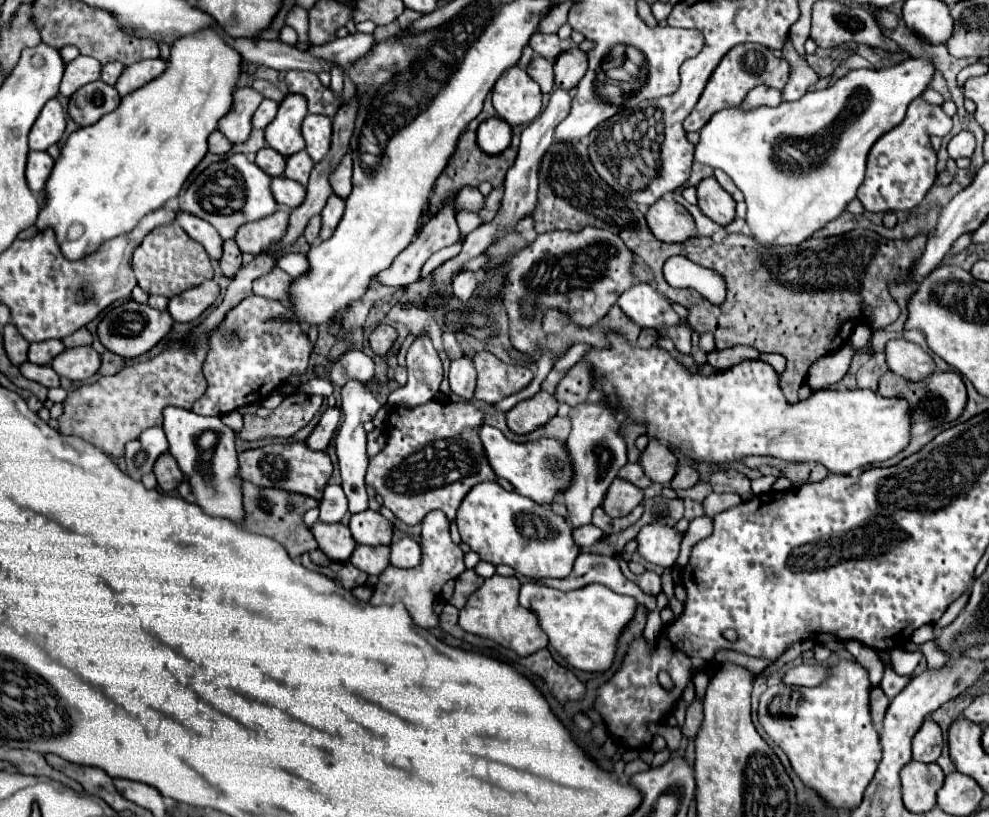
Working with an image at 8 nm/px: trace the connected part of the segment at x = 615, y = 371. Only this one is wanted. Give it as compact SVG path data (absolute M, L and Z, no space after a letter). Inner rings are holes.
M609 333L609 341L613 343L611 349L605 349L605 351L599 351L599 349L593 349L591 353L585 355L583 361L591 361L593 363L593 377L597 381L597 385L605 385L605 383L611 383L613 389L615 389L615 399L617 399L617 409L621 413L625 413L629 419L635 419L639 423L647 423L649 429L647 429L647 435L649 437L655 437L659 439L661 443L669 445L677 445L687 457L691 459L697 459L697 461L707 461L707 463L723 463L723 461L731 461L731 459L743 459L743 457L749 457L749 455L771 455L771 457L779 457L783 461L791 461L791 463L821 463L825 465L831 473L841 473L841 475L847 475L855 469L861 469L861 467L869 467L869 465L875 465L875 463L881 463L881 461L887 461L891 457L895 457L899 451L903 451L909 441L911 441L911 419L909 419L909 403L905 403L905 399L887 399L887 397L881 397L879 393L873 393L869 389L853 389L853 391L833 391L833 389L821 389L821 391L815 391L807 401L799 401L795 405L789 405L785 401L785 395L779 387L779 375L775 373L775 369L763 361L743 361L727 371L721 371L721 373L715 373L715 375L709 375L709 377L701 377L699 373L689 373L681 363L677 363L671 355L659 355L659 353L653 353L653 349L641 349L637 347L635 343L629 343L625 341L623 337L615 335L615 333Z

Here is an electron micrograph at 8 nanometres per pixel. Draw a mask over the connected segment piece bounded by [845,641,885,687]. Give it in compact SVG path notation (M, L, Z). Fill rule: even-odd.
M845 641L845 649L869 671L869 679L871 679L871 685L877 687L883 679L883 663L877 655L877 651L873 651L871 647L865 647L863 643L857 643L857 641Z

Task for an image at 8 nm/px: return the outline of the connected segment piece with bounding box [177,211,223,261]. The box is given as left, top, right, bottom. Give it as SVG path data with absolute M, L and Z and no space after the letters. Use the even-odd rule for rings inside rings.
M177 211L177 223L185 229L185 233L195 239L197 243L201 243L207 251L207 255L215 261L221 259L223 255L223 239L219 237L219 233L215 231L213 225L209 225L207 221L195 217L195 215L189 215L189 213L183 213L183 211Z

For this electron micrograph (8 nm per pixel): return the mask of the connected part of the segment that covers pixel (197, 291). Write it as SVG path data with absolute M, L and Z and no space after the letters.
M211 279L169 299L169 313L175 321L193 321L219 297L219 285Z

